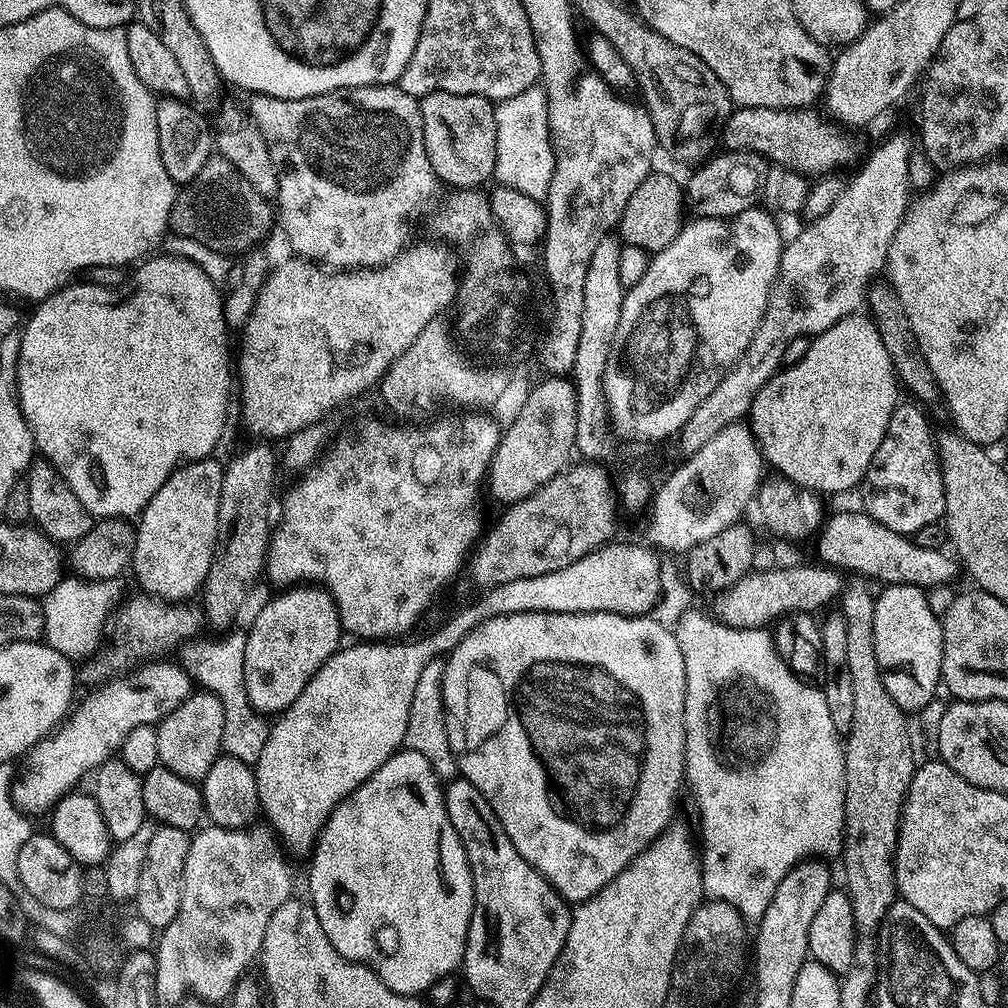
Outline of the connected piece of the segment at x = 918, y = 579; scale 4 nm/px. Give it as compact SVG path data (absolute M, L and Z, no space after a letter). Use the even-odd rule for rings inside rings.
M857 510L857 512L836 512L827 517L825 519L819 533L818 539L815 541L816 544L816 552L818 555L821 556L819 558L825 565L831 566L835 569L843 570L845 573L848 574L859 574L861 577L870 578L870 579L880 579L883 580L885 585L889 584L913 584L914 586L918 586L919 588L923 588L925 590L929 588L933 588L934 586L938 586L939 584L952 584L955 581L956 576L956 568L958 572L958 564L955 559L951 555L950 557L947 556L947 551L938 550L938 549L922 549L921 546L915 544L912 538L903 536L902 534L898 534L894 530L886 530L886 526L882 526L882 522L878 522L873 516L869 516L867 512L863 510Z

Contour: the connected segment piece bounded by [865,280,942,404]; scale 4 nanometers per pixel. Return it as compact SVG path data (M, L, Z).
M873 281L869 285L868 293L865 296L866 308L870 313L871 319L876 323L879 330L879 337L882 338L882 344L886 346L886 352L891 358L891 366L896 372L897 381L910 390L913 399L919 403L937 402L941 399L942 393L934 378L933 371L930 370L925 356L918 346L917 339L914 338L914 330L910 326L909 319L906 318L904 307L901 304L900 296L888 281Z

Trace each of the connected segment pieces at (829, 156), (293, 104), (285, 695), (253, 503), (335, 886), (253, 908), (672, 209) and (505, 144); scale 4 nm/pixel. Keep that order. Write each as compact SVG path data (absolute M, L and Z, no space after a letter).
M733 107L722 124L723 147L730 152L757 152L773 165L785 165L803 174L832 174L844 170L840 168L847 164L855 165L856 140L851 136L853 133L827 115L819 116L812 111L816 110Z
M372 84L369 88L349 88L339 92L327 92L321 96L298 98L297 100L282 100L263 94L253 95L249 100L252 101L246 104L246 108L250 113L250 119L262 134L262 138L266 142L266 150L270 150L270 158L276 167L278 190L274 197L274 204L278 209L278 228L284 231L289 246L296 251L293 253L299 259L323 266L328 270L383 268L391 260L398 259L400 253L413 243L412 223L423 212L430 211L429 213L431 213L433 211L432 203L436 200L436 191L442 188L441 181L436 179L434 170L430 166L430 158L426 154L419 99L406 94L398 86Z
M293 586L281 591L247 629L246 694L265 714L279 714L306 690L310 678L341 647L340 615L331 594L319 586Z
M252 442L249 448L244 448L232 461L227 461L224 464L224 477L222 478L222 494L220 495L220 501L218 502L218 534L216 535L216 553L212 556L212 565L208 571L208 577L204 579L204 587L202 589L202 597L204 596L204 604L202 603L202 611L204 613L204 619L210 625L220 628L216 630L228 630L233 627L232 624L236 620L236 615L240 612L240 607L248 600L248 591L256 584L256 575L261 575L263 568L266 564L266 557L268 555L268 541L270 539L270 524L268 528L268 503L272 500L272 483L276 480L276 460L278 464L278 456L272 453L273 445L268 442Z
M398 750L362 786L358 786L328 816L323 830L311 853L312 865L308 868L308 892L310 903L318 914L318 922L322 922L322 930L326 930L326 938L347 960L356 964L366 964L373 972L394 990L403 996L419 997L427 993L438 981L451 977L452 971L459 969L464 963L464 947L468 941L468 927L472 921L472 911L476 905L476 887L472 881L472 871L466 858L466 850L450 822L450 814L446 814L444 805L444 788L442 781L436 777L436 771L422 758L422 754L407 750Z
M256 822L246 828L207 827L191 833L178 914L174 922L159 933L154 948L156 999L161 1005L179 1005L186 994L197 1000L207 1000L212 1006L219 1000L227 1001L241 976L249 971L248 963L259 957L266 938L266 926L270 926L274 910L294 896L292 868L284 857L286 849L267 823Z
M653 170L626 203L618 225L619 239L629 248L641 248L649 254L666 250L686 223L684 212L686 216L686 192L681 181L679 184L668 172Z
M533 86L522 90L522 94L514 94L514 98L506 98L496 104L498 142L495 179L503 187L522 190L522 194L538 201L547 197L556 169L552 133L547 118L547 102L543 87Z

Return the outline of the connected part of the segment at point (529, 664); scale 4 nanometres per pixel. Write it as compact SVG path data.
M527 612L526 614L510 614L509 616L495 616L492 620L487 620L484 624L479 624L452 652L447 653L444 660L444 675L440 678L442 686L442 698L444 699L444 713L446 714L446 730L450 738L452 753L456 759L456 767L459 775L468 780L476 787L478 794L486 798L486 802L494 810L498 822L502 822L502 830L514 842L518 854L530 862L534 870L538 870L548 880L551 886L560 897L569 905L575 906L589 900L598 890L602 890L616 879L616 875L627 866L640 852L645 852L665 828L673 823L672 815L676 812L676 795L680 792L680 784L685 783L684 775L684 747L686 746L686 730L684 729L684 699L686 698L686 666L682 658L682 650L676 641L676 633L671 627L659 624L656 620L651 620L651 615L643 616L623 616L617 612Z

